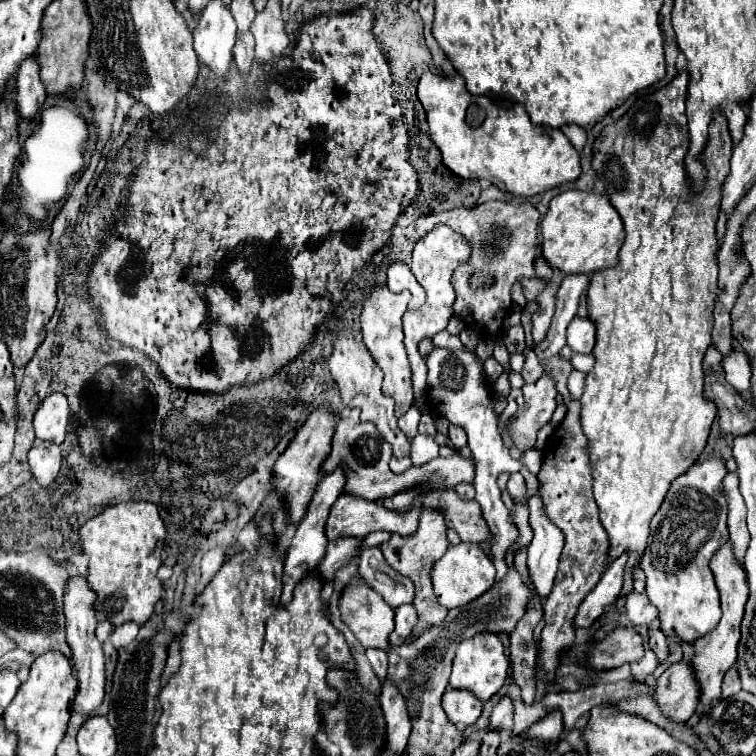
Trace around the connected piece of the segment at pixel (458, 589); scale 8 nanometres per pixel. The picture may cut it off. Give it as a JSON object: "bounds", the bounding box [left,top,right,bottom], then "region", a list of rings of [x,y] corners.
{"bounds":[430,541,496,609],"region":[[[462,541],[458,545],[448,547],[444,557],[432,565],[430,577],[432,577],[432,585],[434,585],[434,593],[436,593],[438,601],[446,609],[454,609],[464,603],[470,603],[472,599],[480,597],[482,593],[486,593],[496,581],[496,569],[494,569],[492,559],[482,551],[480,545]]]}

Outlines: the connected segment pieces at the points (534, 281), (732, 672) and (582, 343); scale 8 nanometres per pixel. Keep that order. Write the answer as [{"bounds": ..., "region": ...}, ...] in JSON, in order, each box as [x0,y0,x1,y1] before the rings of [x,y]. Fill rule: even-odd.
[{"bounds":[518,277,546,301],"region":[[[532,277],[532,279],[518,279],[518,281],[520,281],[522,291],[524,291],[524,297],[526,297],[528,301],[536,299],[536,295],[538,295],[538,293],[544,289],[544,285],[546,285],[546,281],[540,279],[540,277]]]},{"bounds":[722,667,742,699],"region":[[[732,667],[728,669],[728,673],[724,675],[724,683],[722,683],[722,699],[738,693],[742,687],[740,687],[740,679],[738,679],[738,669]]]},{"bounds":[568,317,596,353],"region":[[[576,317],[568,329],[568,345],[576,353],[590,353],[596,345],[596,325],[592,319]]]}]

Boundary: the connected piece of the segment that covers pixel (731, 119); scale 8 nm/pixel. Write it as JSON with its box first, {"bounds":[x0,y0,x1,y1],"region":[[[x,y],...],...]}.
{"bounds":[723,102,747,146],"region":[[[726,102],[723,113],[727,118],[732,143],[733,146],[735,146],[743,137],[743,130],[747,121],[747,115],[741,106],[732,102]]]}

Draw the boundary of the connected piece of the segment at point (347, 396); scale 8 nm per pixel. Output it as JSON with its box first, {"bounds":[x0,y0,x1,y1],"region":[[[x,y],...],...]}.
{"bounds":[328,331,410,459],"region":[[[338,331],[336,339],[334,339],[334,353],[328,361],[328,367],[330,367],[330,373],[332,373],[332,379],[334,383],[338,385],[340,389],[340,395],[342,395],[342,405],[344,407],[358,407],[362,413],[360,413],[360,419],[362,421],[368,421],[368,423],[374,423],[376,429],[380,431],[380,435],[384,437],[384,441],[390,443],[392,447],[392,455],[396,459],[404,459],[404,457],[410,457],[410,439],[400,431],[398,427],[398,419],[394,415],[394,401],[386,395],[382,395],[380,391],[380,385],[382,385],[382,371],[380,367],[374,363],[372,355],[368,353],[368,349],[364,347],[364,343],[360,339],[356,339],[352,333],[348,331]]]}

